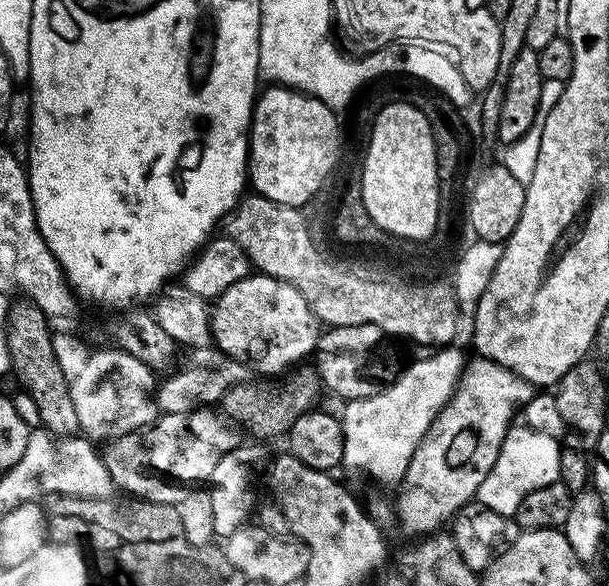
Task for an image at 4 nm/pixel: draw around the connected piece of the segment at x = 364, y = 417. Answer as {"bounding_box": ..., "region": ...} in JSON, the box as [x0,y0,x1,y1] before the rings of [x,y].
{"bounding_box":[343,347,466,486],"region":[[[443,347],[429,357],[426,361],[417,361],[400,370],[399,376],[385,392],[377,397],[368,397],[362,401],[350,401],[344,406],[343,420],[343,451],[345,452],[345,465],[348,468],[358,469],[366,473],[373,481],[382,481],[385,485],[396,486],[405,477],[407,467],[431,423],[439,415],[442,407],[451,399],[457,390],[457,381],[465,370],[466,354],[461,354],[457,347]]]}

